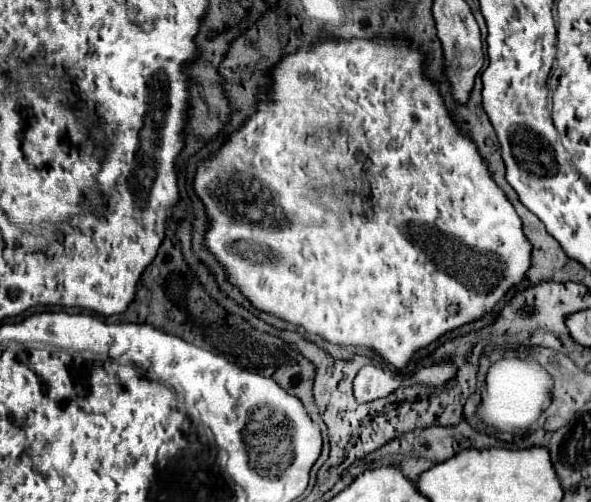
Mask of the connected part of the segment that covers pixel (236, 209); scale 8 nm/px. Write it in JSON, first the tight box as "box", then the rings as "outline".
{"box":[195,39,531,369],"outline":[[[389,39],[321,43],[321,47],[287,55],[287,59],[273,69],[271,95],[259,99],[257,113],[251,115],[249,121],[233,133],[215,155],[211,155],[211,159],[203,161],[195,175],[195,191],[205,203],[207,213],[213,217],[213,225],[205,235],[205,245],[227,267],[231,283],[241,289],[253,307],[297,327],[305,327],[309,333],[321,335],[331,343],[373,347],[397,369],[405,367],[417,349],[427,347],[443,333],[485,315],[531,267],[531,247],[523,235],[521,219],[505,193],[493,183],[487,163],[481,159],[475,143],[471,143],[471,139],[467,139],[451,121],[437,87],[423,75],[423,59],[425,55],[411,49],[407,39],[393,39],[391,45]]]}

